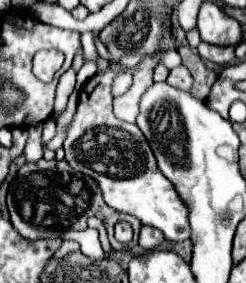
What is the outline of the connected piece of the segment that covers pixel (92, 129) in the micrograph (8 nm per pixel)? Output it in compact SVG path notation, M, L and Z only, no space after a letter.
M113 68L105 74L95 74L79 92L77 112L63 142L65 158L73 170L97 180L107 206L135 216L141 224L161 230L171 242L183 242L191 236L187 206L183 206L171 182L167 182L167 178L159 172L155 156L139 126L115 118L111 96L115 76L117 72Z

